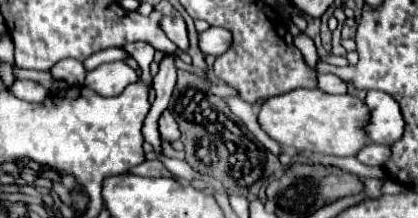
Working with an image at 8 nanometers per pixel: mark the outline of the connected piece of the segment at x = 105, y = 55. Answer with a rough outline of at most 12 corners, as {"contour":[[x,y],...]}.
{"contour":[[122,47],[99,51],[83,64],[87,71],[112,61],[123,61],[130,53]]}

